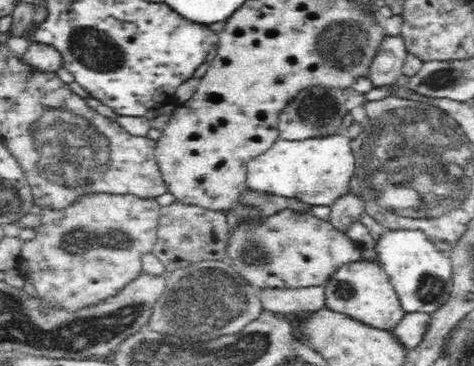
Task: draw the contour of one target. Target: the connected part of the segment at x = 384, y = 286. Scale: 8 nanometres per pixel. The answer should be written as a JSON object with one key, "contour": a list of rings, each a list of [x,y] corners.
{"contour":[[[359,260],[340,266],[324,286],[325,304],[329,309],[347,314],[351,318],[368,324],[373,328],[389,331],[405,316],[405,309],[401,306],[399,295],[397,295],[395,287],[391,284],[388,274],[375,261]]]}

